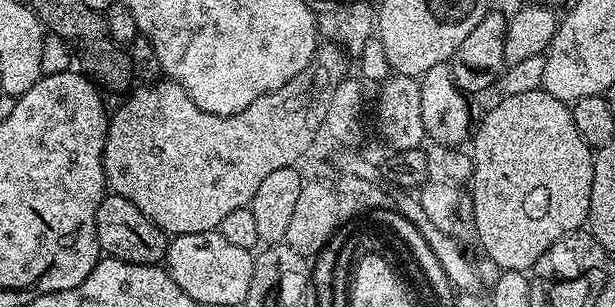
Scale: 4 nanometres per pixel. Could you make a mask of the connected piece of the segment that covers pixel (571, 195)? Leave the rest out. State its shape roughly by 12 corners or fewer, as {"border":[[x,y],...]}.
{"border":[[539,88],[472,134],[481,253],[525,273],[588,222],[594,150]]}

